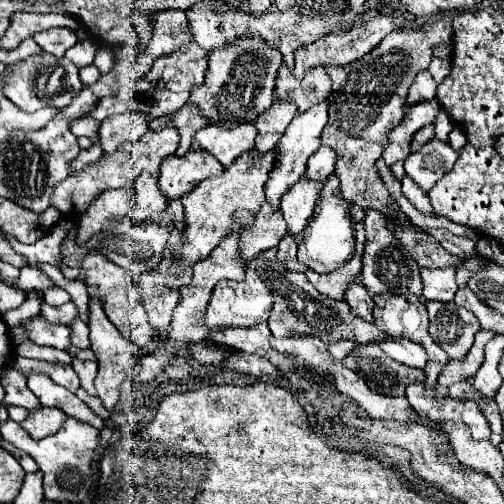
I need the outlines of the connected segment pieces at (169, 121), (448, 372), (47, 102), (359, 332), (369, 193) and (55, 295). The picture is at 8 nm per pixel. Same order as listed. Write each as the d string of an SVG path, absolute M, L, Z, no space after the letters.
M185 105L181 111L171 113L163 119L155 119L149 123L151 131L159 131L161 127L177 127L177 133L181 133L181 147L175 151L175 155L185 155L191 149L191 135L205 127L209 121L201 115L201 111L195 105Z
M481 329L477 335L475 335L475 343L469 351L467 357L463 359L449 359L445 363L445 367L441 369L439 377L437 377L437 387L439 389L447 389L453 383L459 383L459 381L465 381L467 377L473 377L477 373L477 369L481 367L483 363L483 347L489 339L493 339L493 331L485 331Z
M41 53L41 55L29 57L29 59L21 61L21 63L11 65L11 69L13 69L13 75L11 75L11 77L7 77L7 73L3 73L5 83L7 83L5 95L7 95L19 109L23 109L23 111L27 111L27 113L39 111L39 109L43 109L43 107L67 107L67 105L73 101L73 97L83 89L83 83L81 83L81 79L79 79L79 69L77 69L67 57L53 57L53 55L49 55L49 53Z
M267 249L255 261L249 263L249 267L261 271L263 281L277 297L269 315L269 329L273 337L283 339L283 335L311 335L311 337L319 337L323 343L349 339L361 345L379 343L379 339L389 339L387 335L383 335L383 331L379 331L379 327L375 327L373 323L361 321L357 315L353 315L345 299L323 297L315 287L311 287L311 283L307 283L307 277L303 273L293 273L283 269L275 253L277 249Z
M441 19L423 25L423 29L405 29L389 33L375 51L369 51L363 59L345 67L327 67L327 75L333 81L333 91L329 97L329 123L321 133L321 145L337 151L335 175L341 179L343 197L349 203L359 203L361 207L375 207L387 213L389 219L399 229L419 229L415 227L392 199L387 187L379 179L375 161L381 157L387 145L387 135L403 119L403 105L407 101L407 91L415 81L415 75L429 67L431 47L451 39L451 19Z
M53 287L53 289L47 289L43 291L43 297L49 305L63 305L69 301L69 293L65 289L59 289L59 287Z

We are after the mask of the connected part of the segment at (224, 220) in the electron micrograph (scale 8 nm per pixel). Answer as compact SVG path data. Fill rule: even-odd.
M247 151L247 155L241 155L235 159L235 163L225 169L219 177L209 177L203 183L199 183L191 193L183 195L185 205L185 231L183 231L183 263L197 263L201 259L207 259L207 255L231 233L239 231L239 223L235 219L237 209L247 209L249 213L257 213L259 207L265 203L265 191L263 185L267 181L267 173L271 171L271 163L275 159L275 151L265 153L263 157L253 157L253 151Z

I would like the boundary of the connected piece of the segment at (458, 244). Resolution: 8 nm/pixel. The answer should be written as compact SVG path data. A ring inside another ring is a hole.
M446 229L423 230L438 240L447 251L451 251L459 257L467 259L475 249L475 241L469 239L469 237L457 237L457 235L453 235Z

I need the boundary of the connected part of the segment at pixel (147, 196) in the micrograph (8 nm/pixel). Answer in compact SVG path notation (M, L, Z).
M141 173L135 181L137 205L135 205L135 223L145 223L147 217L155 213L163 213L167 209L167 199L161 195L157 187L157 177L149 173Z

